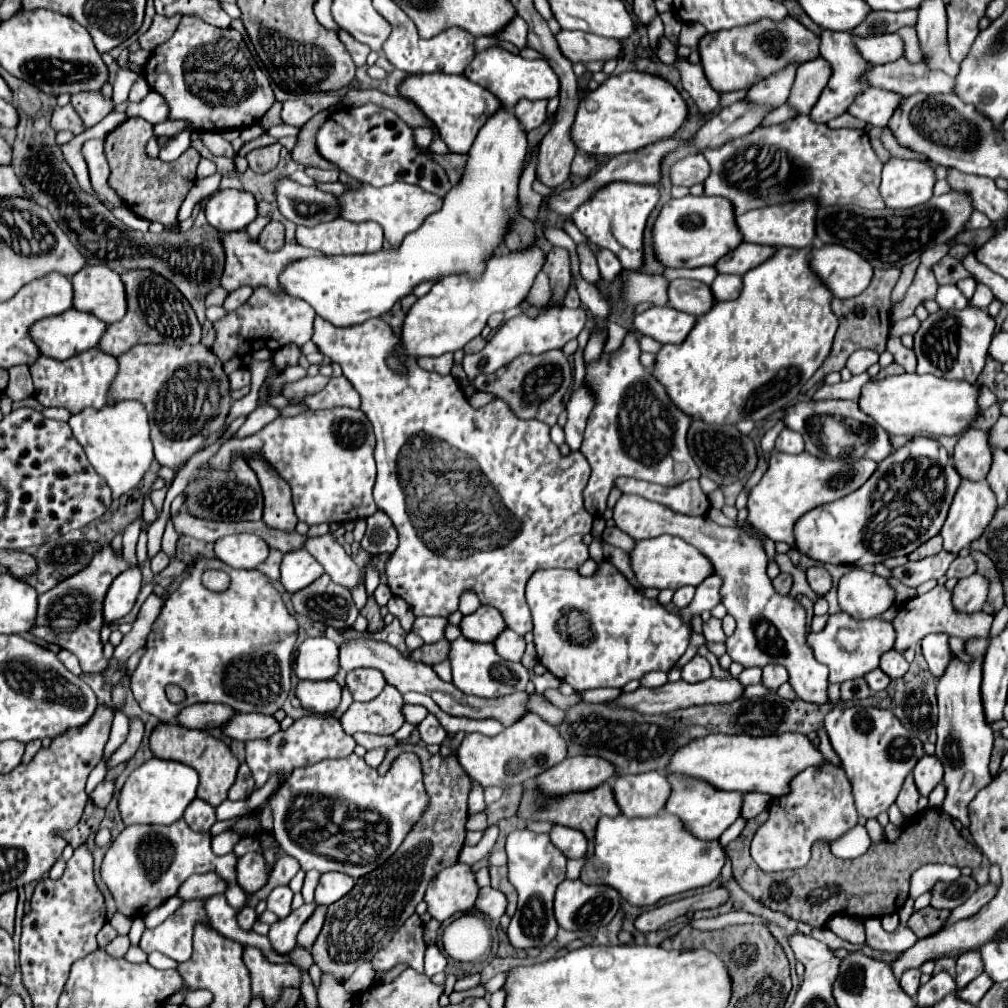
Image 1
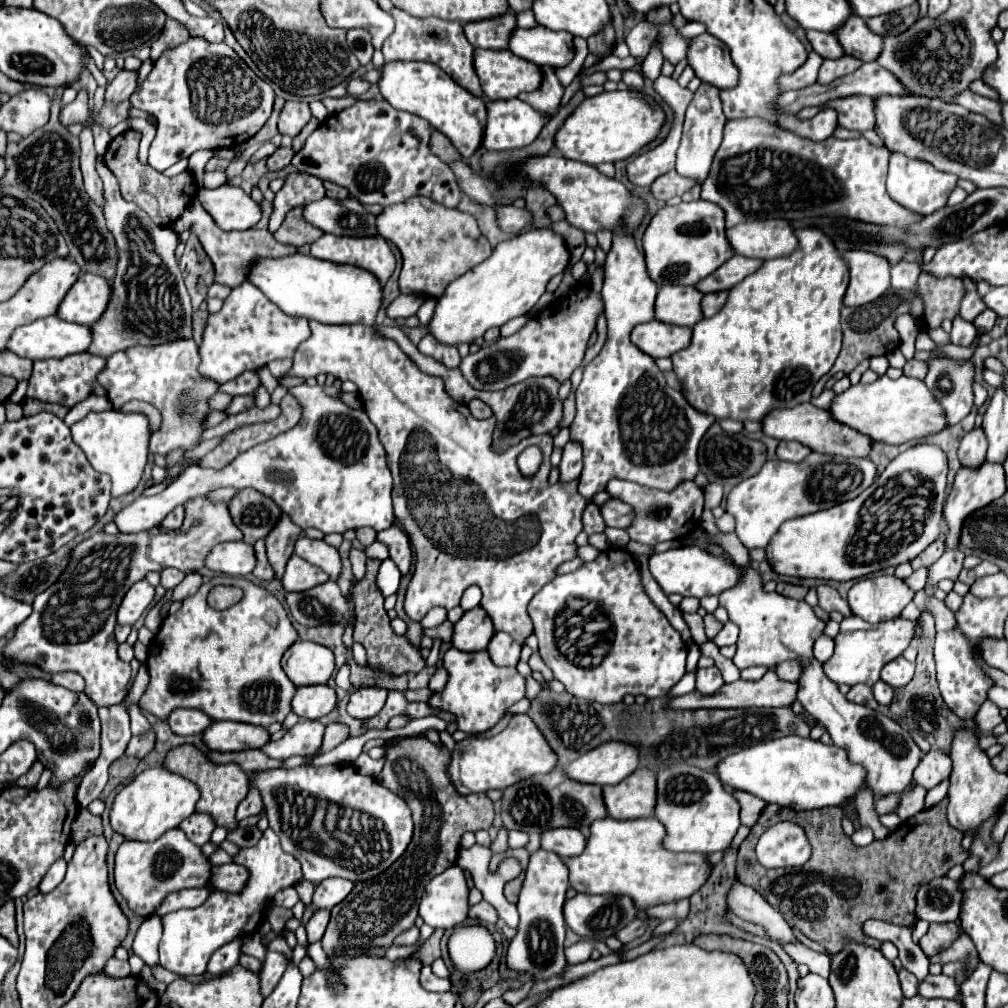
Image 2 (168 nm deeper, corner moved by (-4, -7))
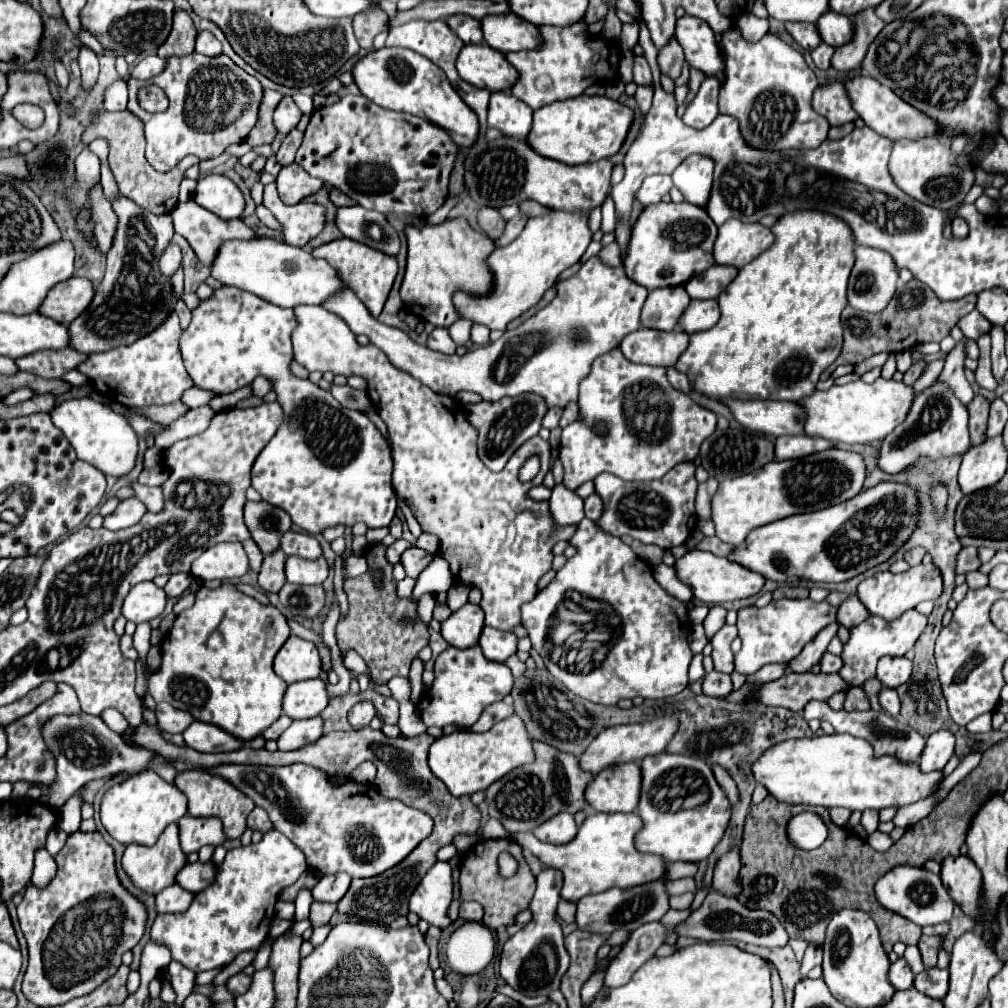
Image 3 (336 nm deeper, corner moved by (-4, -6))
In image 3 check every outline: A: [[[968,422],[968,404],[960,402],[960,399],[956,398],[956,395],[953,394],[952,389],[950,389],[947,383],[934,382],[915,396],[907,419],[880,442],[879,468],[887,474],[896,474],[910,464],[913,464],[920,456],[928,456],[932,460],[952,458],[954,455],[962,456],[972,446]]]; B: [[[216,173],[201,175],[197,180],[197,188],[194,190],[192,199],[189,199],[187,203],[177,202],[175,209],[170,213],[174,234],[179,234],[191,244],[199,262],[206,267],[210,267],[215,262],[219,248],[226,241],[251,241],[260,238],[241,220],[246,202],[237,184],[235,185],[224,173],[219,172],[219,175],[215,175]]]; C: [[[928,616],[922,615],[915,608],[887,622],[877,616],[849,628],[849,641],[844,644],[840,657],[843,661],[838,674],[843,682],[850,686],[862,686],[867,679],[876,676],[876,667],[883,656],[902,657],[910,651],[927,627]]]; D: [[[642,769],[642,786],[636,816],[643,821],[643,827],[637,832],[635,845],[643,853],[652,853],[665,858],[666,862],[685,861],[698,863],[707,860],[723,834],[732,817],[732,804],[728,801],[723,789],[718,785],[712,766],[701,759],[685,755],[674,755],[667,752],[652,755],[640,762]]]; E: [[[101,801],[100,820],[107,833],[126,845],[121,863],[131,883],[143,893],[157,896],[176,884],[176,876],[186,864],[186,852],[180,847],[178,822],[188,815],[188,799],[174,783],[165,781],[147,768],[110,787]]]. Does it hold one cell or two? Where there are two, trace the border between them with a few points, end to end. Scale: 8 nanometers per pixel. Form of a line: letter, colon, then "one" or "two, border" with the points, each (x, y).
A: one
B: two, border (191, 199), (225, 220), (240, 218)
C: one
D: one
E: two, border (177, 823), (172, 822), (151, 845), (135, 843), (126, 845)

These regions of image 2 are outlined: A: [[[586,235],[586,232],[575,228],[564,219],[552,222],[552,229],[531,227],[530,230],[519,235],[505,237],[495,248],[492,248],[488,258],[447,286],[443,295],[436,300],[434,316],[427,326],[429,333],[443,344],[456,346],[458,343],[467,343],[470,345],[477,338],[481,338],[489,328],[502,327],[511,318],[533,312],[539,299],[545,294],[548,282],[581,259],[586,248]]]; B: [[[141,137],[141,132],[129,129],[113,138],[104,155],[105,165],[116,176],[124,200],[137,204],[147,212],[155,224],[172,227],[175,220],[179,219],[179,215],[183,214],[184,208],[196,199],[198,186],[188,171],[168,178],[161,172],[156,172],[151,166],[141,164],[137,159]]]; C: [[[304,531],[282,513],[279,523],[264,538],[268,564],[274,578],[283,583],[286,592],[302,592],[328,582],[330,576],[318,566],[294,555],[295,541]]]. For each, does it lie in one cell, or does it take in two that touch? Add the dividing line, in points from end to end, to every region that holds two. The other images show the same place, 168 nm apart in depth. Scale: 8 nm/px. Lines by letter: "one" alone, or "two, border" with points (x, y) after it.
A: two, border (552, 229), (566, 243), (566, 248), (570, 253), (569, 263), (571, 265)
B: one
C: two, border (293, 555), (286, 561), (281, 580)

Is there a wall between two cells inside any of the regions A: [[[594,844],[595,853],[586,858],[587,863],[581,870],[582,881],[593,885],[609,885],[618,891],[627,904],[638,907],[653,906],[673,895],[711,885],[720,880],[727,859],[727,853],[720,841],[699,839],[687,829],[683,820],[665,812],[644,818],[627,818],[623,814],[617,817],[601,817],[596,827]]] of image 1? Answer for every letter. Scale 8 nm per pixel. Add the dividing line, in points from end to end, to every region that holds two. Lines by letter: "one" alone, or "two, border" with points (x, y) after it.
A: one

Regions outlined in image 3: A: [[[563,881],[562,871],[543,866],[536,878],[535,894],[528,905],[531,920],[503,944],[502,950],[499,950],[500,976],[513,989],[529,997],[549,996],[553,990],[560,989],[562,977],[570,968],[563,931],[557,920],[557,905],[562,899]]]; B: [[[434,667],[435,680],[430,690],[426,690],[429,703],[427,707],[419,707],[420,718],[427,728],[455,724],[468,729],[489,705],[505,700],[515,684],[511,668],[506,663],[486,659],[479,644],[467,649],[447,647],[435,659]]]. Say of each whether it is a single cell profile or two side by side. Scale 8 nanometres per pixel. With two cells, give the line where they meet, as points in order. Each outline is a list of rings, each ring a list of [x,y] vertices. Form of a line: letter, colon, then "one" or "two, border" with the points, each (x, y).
A: one
B: one

